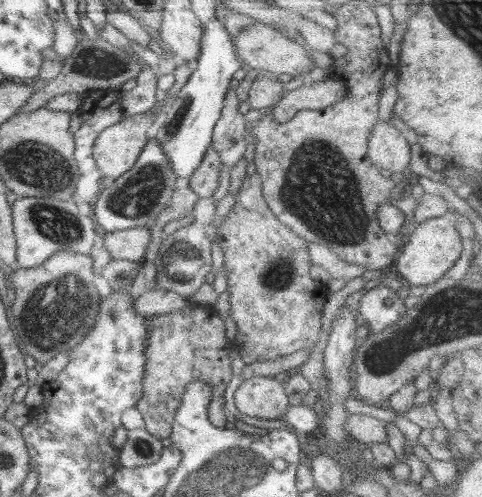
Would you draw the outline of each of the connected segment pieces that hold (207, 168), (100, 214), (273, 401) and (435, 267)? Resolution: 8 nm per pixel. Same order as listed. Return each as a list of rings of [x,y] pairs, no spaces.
[[[210,146],[204,153],[201,165],[194,169],[185,185],[198,194],[200,199],[212,197],[218,188],[221,163],[220,155]]]
[[[149,138],[134,166],[114,182],[108,184],[99,195],[95,207],[92,209],[92,217],[104,230],[111,233],[150,226],[158,214],[169,207],[173,190],[180,185],[179,183],[180,180],[162,147],[156,139]]]
[[[252,377],[243,380],[234,393],[240,414],[274,420],[284,417],[290,402],[284,385],[274,377]]]
[[[449,215],[425,220],[411,230],[410,236],[401,239],[400,255],[394,260],[391,272],[401,278],[407,286],[435,284],[455,265],[463,245],[460,233]]]

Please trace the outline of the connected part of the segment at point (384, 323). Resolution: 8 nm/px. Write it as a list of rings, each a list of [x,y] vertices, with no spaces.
[[[379,284],[360,298],[360,314],[370,327],[367,337],[386,330],[406,314],[406,306],[396,293]]]

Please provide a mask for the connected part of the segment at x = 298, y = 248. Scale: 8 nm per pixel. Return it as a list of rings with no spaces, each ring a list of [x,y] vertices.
[[[258,173],[246,175],[228,216],[219,227],[211,228],[211,232],[224,252],[223,265],[227,271],[230,313],[238,325],[238,334],[231,342],[231,347],[237,349],[245,364],[274,360],[299,350],[312,350],[322,331],[322,310],[329,297],[328,288],[324,282],[314,281],[310,277],[311,258],[307,242],[283,225],[268,208]]]

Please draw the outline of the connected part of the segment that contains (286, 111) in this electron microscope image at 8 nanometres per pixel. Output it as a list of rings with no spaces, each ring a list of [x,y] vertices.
[[[334,78],[311,85],[297,82],[287,87],[282,98],[270,106],[270,113],[276,122],[288,122],[299,110],[328,108],[343,99],[346,93],[347,86]]]

